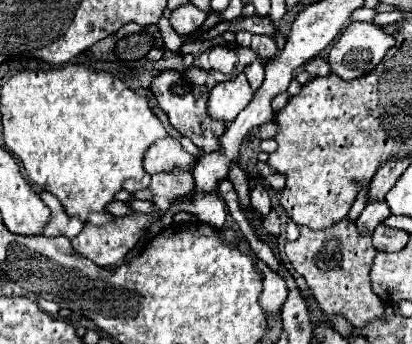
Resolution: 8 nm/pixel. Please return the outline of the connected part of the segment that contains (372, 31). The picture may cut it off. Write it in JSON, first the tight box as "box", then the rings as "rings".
{"box":[327,22,393,80],"rings":[[[351,22],[333,42],[327,62],[339,78],[355,80],[369,74],[391,46],[393,36],[385,34],[373,22]]]}

